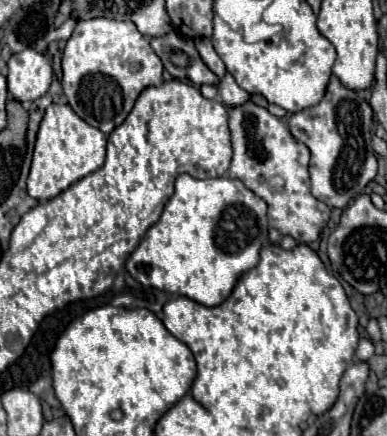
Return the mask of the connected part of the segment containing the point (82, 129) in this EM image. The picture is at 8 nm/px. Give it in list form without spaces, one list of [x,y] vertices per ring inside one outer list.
[[[50,105],[36,133],[32,167],[28,175],[28,193],[38,201],[48,201],[68,189],[74,181],[102,167],[106,157],[106,135],[82,121],[70,105]]]

